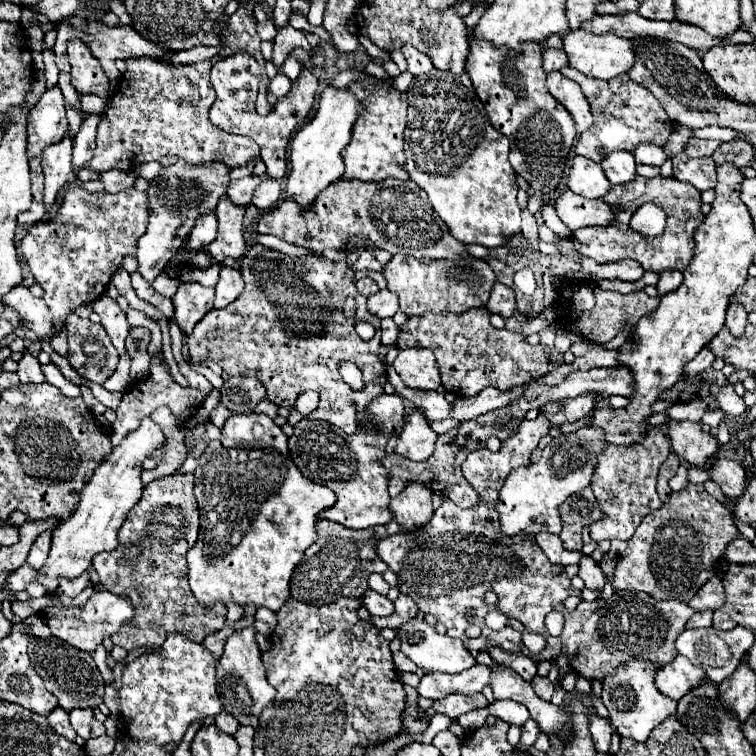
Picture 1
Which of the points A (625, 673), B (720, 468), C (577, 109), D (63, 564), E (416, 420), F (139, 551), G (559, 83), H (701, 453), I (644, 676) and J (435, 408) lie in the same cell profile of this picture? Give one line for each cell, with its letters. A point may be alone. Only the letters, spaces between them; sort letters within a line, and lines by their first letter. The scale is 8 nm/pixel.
A I
B
C G
D
E
F
H
J

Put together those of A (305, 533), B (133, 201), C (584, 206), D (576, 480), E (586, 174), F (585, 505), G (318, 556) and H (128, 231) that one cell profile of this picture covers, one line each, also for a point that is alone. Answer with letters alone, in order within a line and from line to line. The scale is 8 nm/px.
A
B H
C
D
E
F
G

